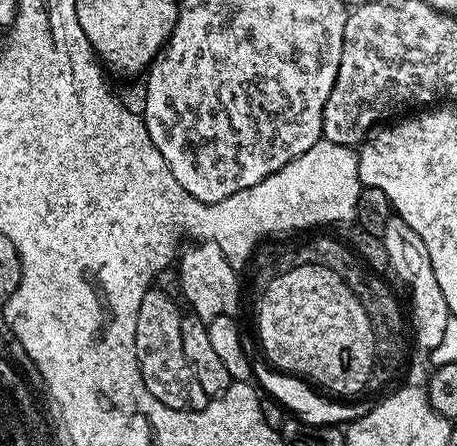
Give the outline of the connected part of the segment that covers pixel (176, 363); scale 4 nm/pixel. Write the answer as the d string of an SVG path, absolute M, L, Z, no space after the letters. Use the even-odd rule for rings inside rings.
M154 288L148 290L141 300L135 333L137 364L141 368L145 388L157 396L161 404L174 410L200 410L207 406L209 399L193 368L189 368L189 360L185 360L185 352L181 348L181 309L178 305L180 303L176 299Z

